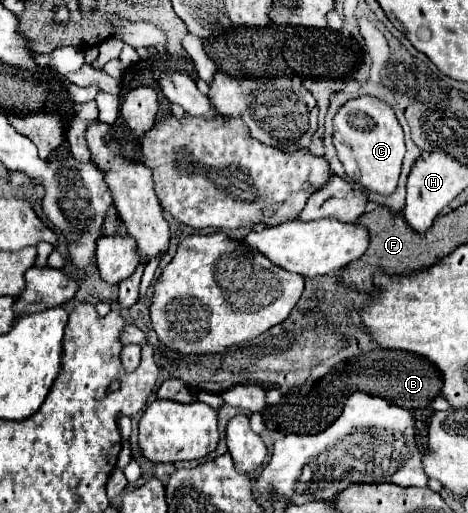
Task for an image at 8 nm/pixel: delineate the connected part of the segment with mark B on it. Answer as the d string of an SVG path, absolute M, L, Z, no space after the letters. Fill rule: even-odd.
M373 349L361 353L359 357L343 361L339 367L335 367L333 373L325 375L315 383L303 383L291 387L275 407L263 413L263 419L267 429L277 429L285 433L319 433L325 431L339 417L339 413L343 411L343 403L351 393L365 391L389 399L405 409L411 409L417 421L417 435L425 437L429 429L429 419L435 413L429 405L437 395L441 395L441 387L443 387L443 377L439 369L425 357L407 351Z

